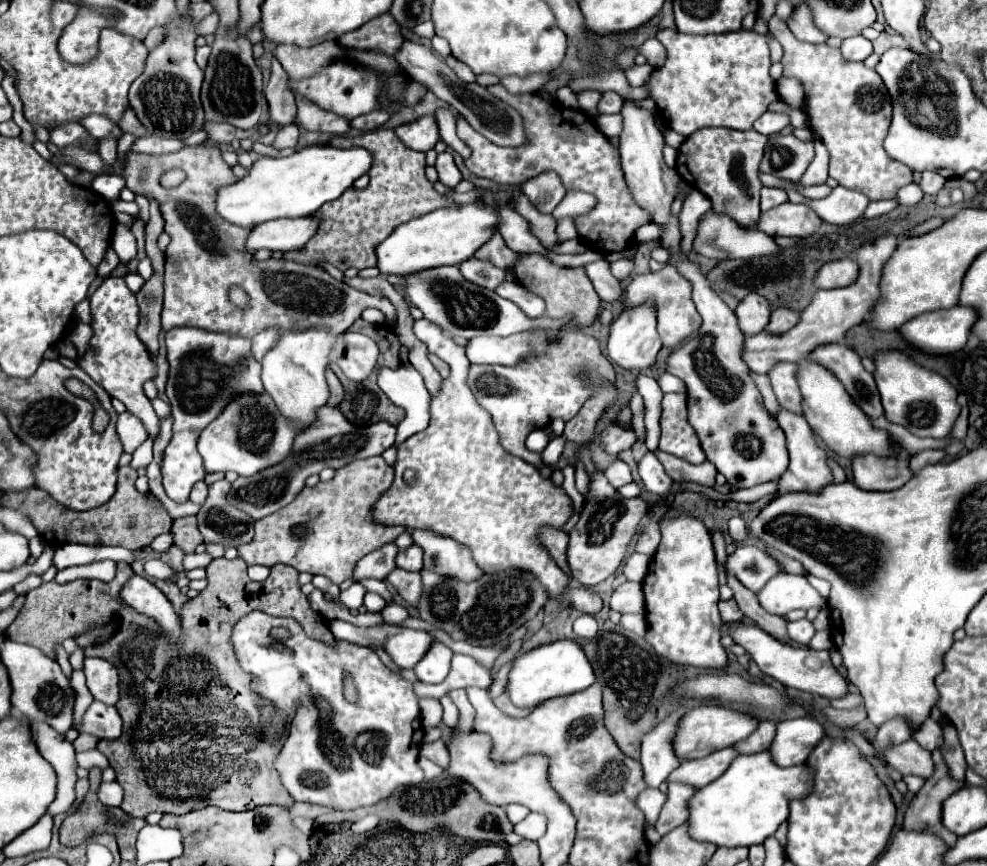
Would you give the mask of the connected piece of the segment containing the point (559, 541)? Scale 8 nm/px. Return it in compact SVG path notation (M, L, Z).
M544 527L538 531L538 539L542 541L542 545L546 545L548 553L552 555L552 559L558 563L558 567L566 573L570 573L568 565L566 565L566 545L568 545L568 535L562 529L554 529L554 527Z

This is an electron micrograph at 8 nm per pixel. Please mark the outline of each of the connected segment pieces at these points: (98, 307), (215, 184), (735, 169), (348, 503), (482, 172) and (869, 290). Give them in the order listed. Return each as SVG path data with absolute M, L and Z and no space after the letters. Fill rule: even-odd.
M108 277L90 297L90 309L92 309L92 321L90 321L92 339L88 351L76 359L78 367L84 369L100 387L104 387L110 393L110 397L120 399L130 413L142 419L148 433L156 437L158 417L152 409L150 399L144 393L144 383L154 379L158 369L150 351L136 335L138 305L134 293L126 287L124 277Z
M202 143L184 147L162 157L126 153L126 167L116 163L108 171L122 173L126 177L126 185L136 195L154 197L162 209L166 221L164 231L172 239L166 249L162 309L164 331L176 327L196 327L210 333L228 333L250 339L254 333L266 329L266 325L278 325L278 329L308 329L312 325L326 325L332 333L344 333L368 307L380 309L390 323L396 323L396 307L386 297L352 289L344 281L330 277L322 267L274 257L256 261L254 253L246 249L246 239L252 229L230 225L216 213L218 189L240 179L224 163L216 145ZM168 169L186 171L186 179L180 187L166 189L160 185L160 175ZM230 285L244 289L250 299L246 309L238 309L228 299Z
M708 127L686 137L682 147L678 149L676 171L678 175L702 191L710 201L716 213L732 217L740 227L756 227L760 217L758 197L762 183L758 179L758 165L762 159L762 149L768 137L758 131L732 131L724 127ZM734 207L734 209L720 209Z
M368 457L340 467L328 483L304 487L296 499L280 511L256 521L256 535L250 543L238 545L238 555L248 565L284 563L296 571L324 575L336 585L350 579L358 559L380 549L386 541L394 541L406 531L404 525L382 525L372 517L374 503L392 485L394 469L382 457Z
M490 85L488 91L522 115L526 143L520 147L498 147L476 133L470 123L462 115L458 115L458 135L472 149L472 157L466 159L466 167L474 175L492 179L502 187L518 187L530 177L536 177L544 171L556 171L566 189L580 189L592 193L598 199L598 205L588 215L574 219L580 237L584 241L588 239L586 243L590 245L608 243L610 253L626 249L630 245L630 239L634 237L634 229L638 225L650 223L650 215L630 197L624 173L620 169L620 155L610 145L608 137L604 137L594 127L594 121L590 117L574 109L548 105L544 99L540 99L538 93L512 95L502 85Z
M878 237L878 241L870 245L862 245L858 253L854 253L858 265L860 265L860 277L854 285L846 289L832 289L832 291L818 291L812 299L812 303L802 311L802 317L798 325L794 325L790 331L784 335L774 335L762 329L756 335L744 335L744 347L742 347L742 361L750 365L752 371L756 373L766 373L770 367L770 361L800 361L806 359L818 345L828 345L828 343L840 343L842 337L846 335L846 329L860 325L862 321L868 319L870 311L882 297L880 293L880 279L882 279L882 269L886 261L892 257L892 253L898 247L896 237Z

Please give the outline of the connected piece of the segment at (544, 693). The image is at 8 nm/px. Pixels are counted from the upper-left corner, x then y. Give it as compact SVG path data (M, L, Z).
M558 639L546 645L534 647L514 659L514 667L508 675L508 693L510 693L510 699L514 699L514 705L532 709L534 705L538 705L538 701L582 691L590 687L594 681L596 681L596 675L584 649L572 639Z

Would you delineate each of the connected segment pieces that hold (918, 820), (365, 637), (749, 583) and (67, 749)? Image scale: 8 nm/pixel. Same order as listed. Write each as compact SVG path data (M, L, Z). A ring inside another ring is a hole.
M936 749L932 753L934 763L936 763L936 773L934 777L930 777L930 781L924 783L924 787L916 793L916 797L912 799L906 817L904 817L904 829L922 829L922 831L932 831L938 837L942 837L946 841L946 845L954 845L958 835L948 831L942 825L942 803L956 791L960 791L966 781L956 781L950 775L950 769L940 753L940 749Z
M330 621L330 631L336 639L356 643L356 645L380 645L384 647L396 665L402 669L412 669L434 643L432 633L416 631L410 627L358 627L346 621Z
M738 545L736 551L728 555L724 571L726 575L736 577L750 591L758 593L770 577L782 571L782 567L762 549L752 545Z
M32 723L34 729L34 737L36 737L36 745L40 749L40 755L54 767L56 775L58 775L58 795L54 799L54 803L50 805L48 813L50 815L58 815L64 813L72 807L74 799L76 799L76 791L74 785L78 781L76 769L76 751L74 745L68 743L64 739L64 735L56 733L54 729L50 729L50 725L46 723Z

